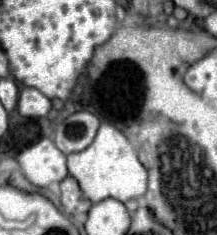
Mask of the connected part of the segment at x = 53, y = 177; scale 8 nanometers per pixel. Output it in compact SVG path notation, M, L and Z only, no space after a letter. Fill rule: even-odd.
M39 138L35 144L21 150L17 154L17 162L25 178L39 188L59 182L63 176L67 176L65 154L59 152L49 138Z

